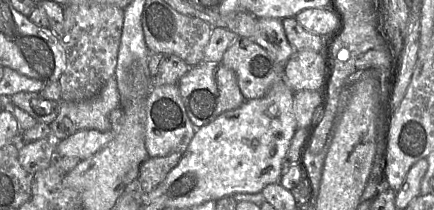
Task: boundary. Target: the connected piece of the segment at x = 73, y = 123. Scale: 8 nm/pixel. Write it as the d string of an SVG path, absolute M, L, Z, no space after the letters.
M115 77L93 98L84 101L60 101L60 111L50 124L51 136L65 140L81 130L106 132L111 129L110 113L120 107Z

